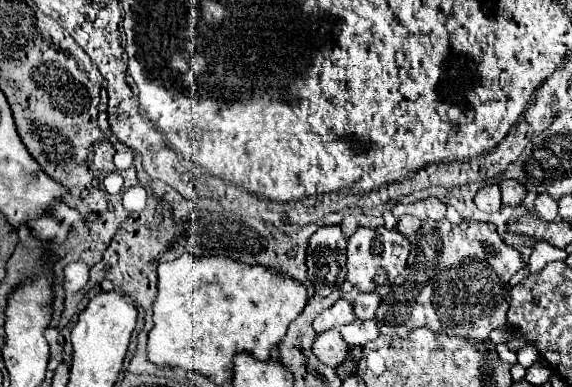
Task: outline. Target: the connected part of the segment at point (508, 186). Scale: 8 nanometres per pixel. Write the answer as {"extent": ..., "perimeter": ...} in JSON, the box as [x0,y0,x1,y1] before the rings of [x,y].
{"extent":[498,179,528,207],"perimeter":[[[504,179],[504,181],[500,181],[498,185],[500,185],[500,191],[502,191],[502,203],[504,203],[504,205],[512,205],[512,207],[522,205],[522,201],[524,201],[524,197],[526,197],[526,193],[528,193],[522,183]]]}

